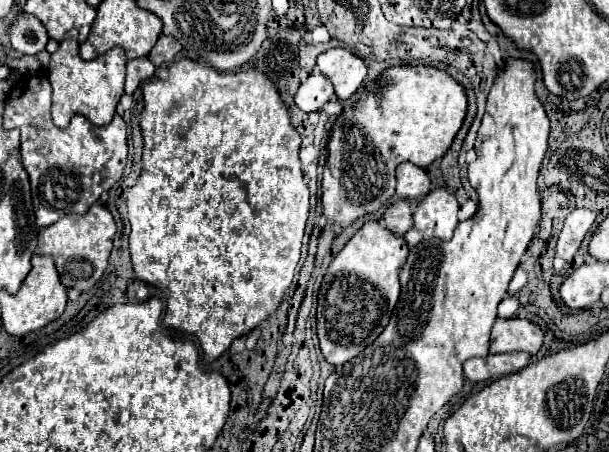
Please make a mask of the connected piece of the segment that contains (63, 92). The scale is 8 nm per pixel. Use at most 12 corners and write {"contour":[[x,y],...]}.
{"contour":[[72,28],[48,64],[52,120],[112,122],[124,94],[126,54],[78,54]]}

